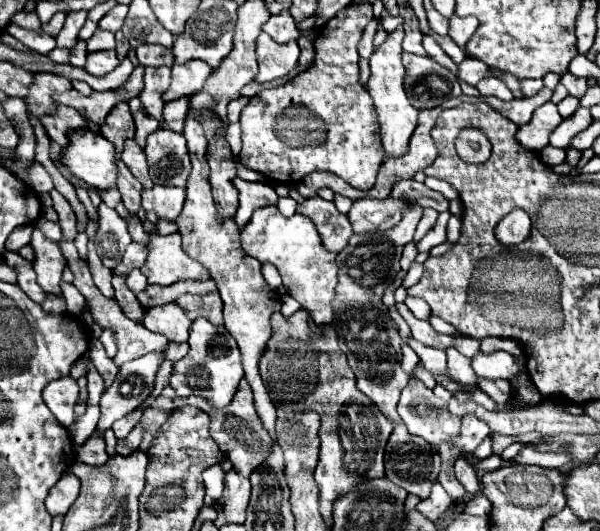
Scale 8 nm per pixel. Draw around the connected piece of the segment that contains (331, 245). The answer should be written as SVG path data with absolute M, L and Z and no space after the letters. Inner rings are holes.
M311 197L305 199L305 203L297 205L297 213L309 217L319 235L323 245L333 251L339 253L343 251L343 247L347 247L353 231L351 231L351 223L347 219L347 215L339 213L333 201L325 201L321 197Z

